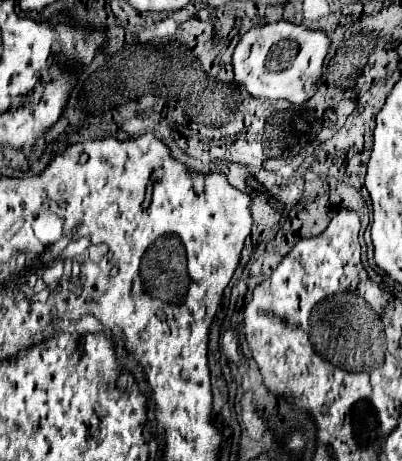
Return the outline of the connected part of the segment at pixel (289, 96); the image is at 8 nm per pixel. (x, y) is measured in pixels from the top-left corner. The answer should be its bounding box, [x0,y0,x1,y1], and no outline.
[233,20,329,106]

